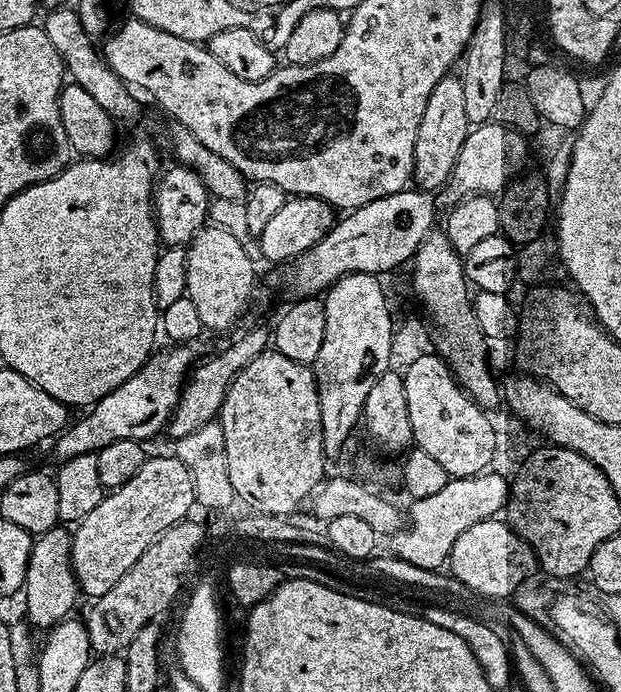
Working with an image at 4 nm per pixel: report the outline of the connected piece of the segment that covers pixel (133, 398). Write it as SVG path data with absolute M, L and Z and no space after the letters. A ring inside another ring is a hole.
M168 346L153 351L148 361L130 378L122 382L110 394L91 405L89 416L80 421L69 423L55 441L56 452L61 461L78 458L82 454L95 454L101 448L110 446L110 442L119 440L138 440L148 442L151 436L163 433L167 429L172 411L180 401L180 392L184 389L184 381L193 367L192 348L188 346Z

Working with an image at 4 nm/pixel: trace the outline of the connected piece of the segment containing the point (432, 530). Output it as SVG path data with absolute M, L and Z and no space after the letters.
M485 470L478 473L477 476L450 478L446 482L446 486L442 486L442 490L438 490L438 494L430 494L426 498L413 499L408 512L406 508L406 523L390 538L392 552L396 555L393 557L399 563L421 567L422 570L434 572L443 569L447 565L450 550L454 542L458 540L458 534L462 534L462 530L470 530L470 526L474 526L474 522L491 520L499 517L505 511L510 484L507 479L503 480L498 473L492 471Z

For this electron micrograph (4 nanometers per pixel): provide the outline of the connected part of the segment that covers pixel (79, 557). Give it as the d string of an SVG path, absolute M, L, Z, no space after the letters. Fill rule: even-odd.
M175 454L156 456L153 460L152 457L145 459L138 474L134 474L130 482L126 482L121 488L111 489L104 500L98 502L98 507L90 510L90 514L86 514L86 518L75 525L76 532L74 528L71 533L72 573L76 575L79 591L83 595L85 592L88 598L106 594L106 590L110 590L110 586L114 586L114 582L118 582L118 578L122 578L122 574L126 574L126 570L130 570L130 566L134 566L134 562L142 558L146 546L150 546L150 542L154 542L171 524L178 524L185 519L195 504L194 478Z

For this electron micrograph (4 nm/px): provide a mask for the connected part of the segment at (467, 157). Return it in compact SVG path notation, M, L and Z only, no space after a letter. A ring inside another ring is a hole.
M489 122L475 125L469 131L466 142L462 146L462 154L452 171L450 188L463 198L473 194L496 194L503 189L509 179L521 171L520 168L530 160L530 144L521 133L503 124Z

